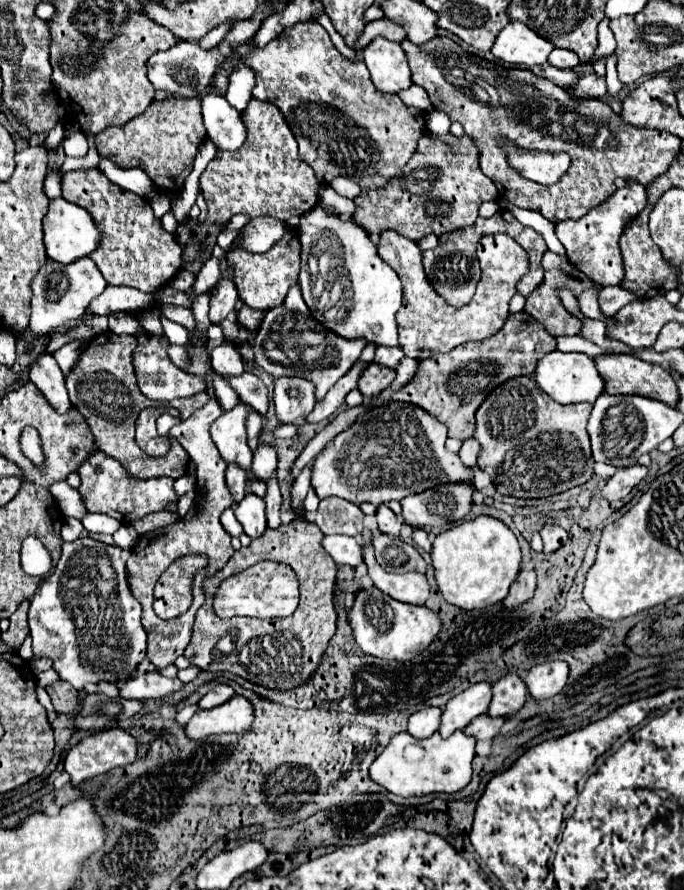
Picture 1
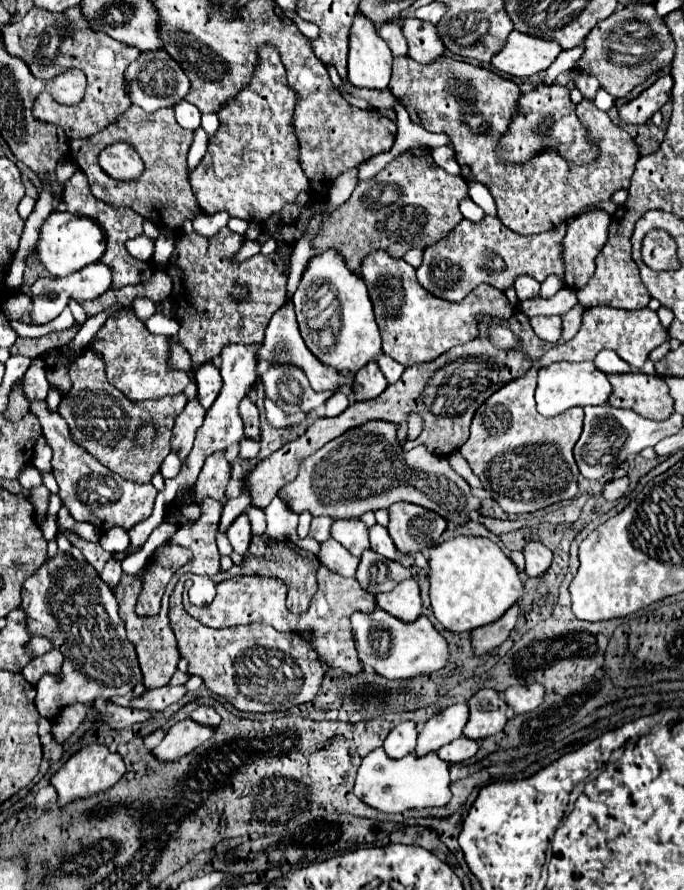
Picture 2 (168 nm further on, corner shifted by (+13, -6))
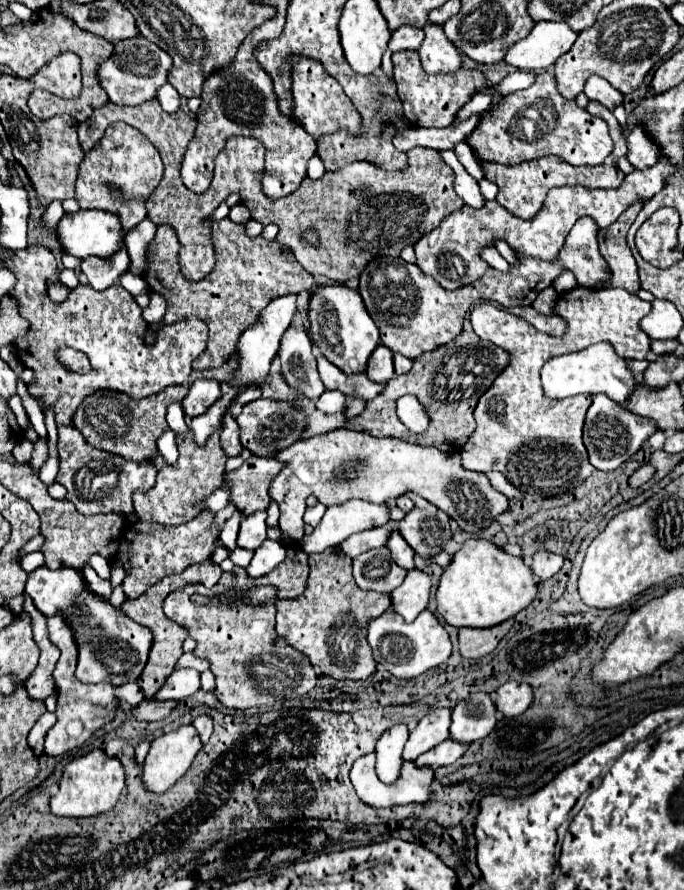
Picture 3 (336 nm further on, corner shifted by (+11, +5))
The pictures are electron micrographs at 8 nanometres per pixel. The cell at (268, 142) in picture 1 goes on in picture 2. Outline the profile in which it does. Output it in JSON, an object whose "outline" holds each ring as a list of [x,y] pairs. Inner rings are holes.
{"outline":[[[270,43],[258,47],[258,61],[250,83],[236,97],[228,99],[216,113],[220,119],[220,127],[210,137],[204,159],[190,173],[194,197],[206,213],[226,211],[230,217],[238,217],[248,223],[260,223],[266,221],[266,217],[280,213],[282,205],[286,203],[306,205],[306,201],[310,199],[310,185],[308,177],[300,167],[300,143],[292,125],[294,103],[296,93],[286,83],[286,73],[284,67],[280,65],[278,49]]]}

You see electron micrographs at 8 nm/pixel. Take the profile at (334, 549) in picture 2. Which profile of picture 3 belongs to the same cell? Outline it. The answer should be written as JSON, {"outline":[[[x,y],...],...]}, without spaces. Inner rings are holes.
{"outline":[[[386,524],[386,526],[378,526],[378,528],[370,528],[358,534],[352,534],[352,538],[346,538],[344,542],[340,542],[340,552],[350,556],[350,558],[358,558],[360,554],[372,550],[372,548],[380,548],[386,544],[388,534],[394,530],[394,524]]]}

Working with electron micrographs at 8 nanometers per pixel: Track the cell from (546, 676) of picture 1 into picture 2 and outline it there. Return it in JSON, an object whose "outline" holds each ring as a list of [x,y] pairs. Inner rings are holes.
{"outline":[[[514,685],[510,689],[504,691],[504,701],[508,703],[508,707],[514,709],[516,715],[534,711],[544,699],[544,689],[542,685]]]}

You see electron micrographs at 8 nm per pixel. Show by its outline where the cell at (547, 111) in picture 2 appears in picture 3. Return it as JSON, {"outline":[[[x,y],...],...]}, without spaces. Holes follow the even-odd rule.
{"outline":[[[540,72],[530,88],[504,96],[492,112],[486,112],[480,118],[466,142],[482,160],[498,164],[520,164],[554,154],[572,166],[594,166],[602,164],[612,152],[608,124],[588,114],[576,100],[564,98],[556,90],[554,76],[548,72]]]}

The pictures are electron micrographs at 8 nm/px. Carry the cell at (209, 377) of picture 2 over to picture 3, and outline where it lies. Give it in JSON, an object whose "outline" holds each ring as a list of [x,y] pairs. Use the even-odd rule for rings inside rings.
{"outline":[[[198,378],[190,386],[188,396],[182,400],[182,408],[184,408],[186,416],[190,416],[190,418],[200,416],[212,406],[212,402],[216,402],[220,398],[220,394],[222,394],[220,382],[210,380],[210,378]]]}

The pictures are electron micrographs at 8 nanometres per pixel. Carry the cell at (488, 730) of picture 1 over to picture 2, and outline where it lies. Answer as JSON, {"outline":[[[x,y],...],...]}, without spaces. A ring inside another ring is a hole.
{"outline":[[[458,737],[450,745],[444,745],[442,749],[438,749],[436,755],[442,761],[448,761],[450,765],[454,765],[454,763],[468,761],[470,757],[476,755],[476,751],[478,751],[478,741],[470,741],[468,737]]]}

